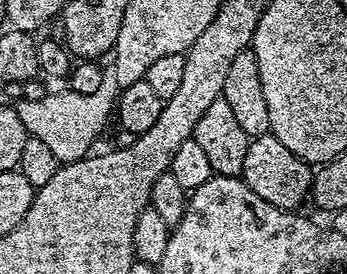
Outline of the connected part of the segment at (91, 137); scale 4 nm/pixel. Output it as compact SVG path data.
M106 70L102 73L102 85L100 90L96 90L96 94L79 94L64 88L62 92L48 92L40 100L23 97L17 101L16 107L27 133L46 143L62 164L71 164L74 160L83 160L91 155L93 148L90 147L97 142L106 122L109 118L111 121L115 113L119 91L113 71Z

